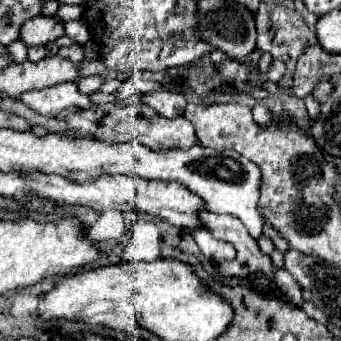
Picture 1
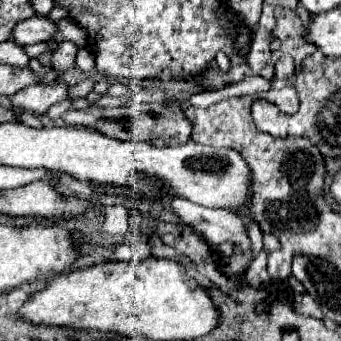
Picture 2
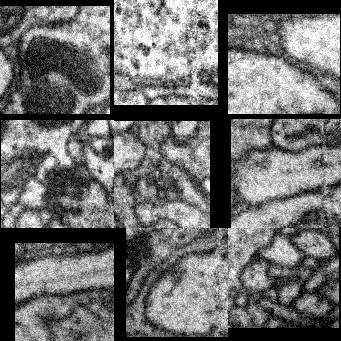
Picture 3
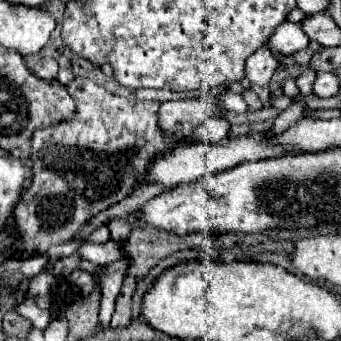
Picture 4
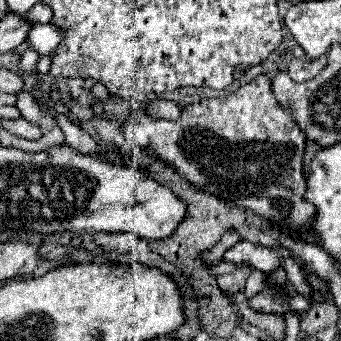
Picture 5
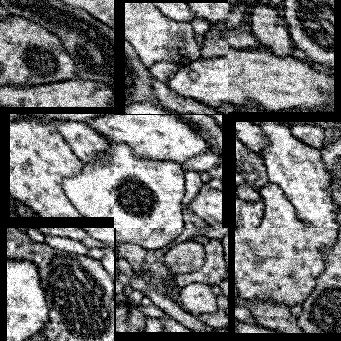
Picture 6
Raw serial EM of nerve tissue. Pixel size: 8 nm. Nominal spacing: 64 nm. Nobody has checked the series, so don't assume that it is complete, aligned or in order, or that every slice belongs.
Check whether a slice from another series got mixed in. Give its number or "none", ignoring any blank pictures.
6

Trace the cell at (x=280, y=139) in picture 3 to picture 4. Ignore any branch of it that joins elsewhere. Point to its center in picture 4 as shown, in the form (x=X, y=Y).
(x=180, y=118)

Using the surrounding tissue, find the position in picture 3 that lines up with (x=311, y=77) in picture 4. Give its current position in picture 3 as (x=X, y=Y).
(x=309, y=291)

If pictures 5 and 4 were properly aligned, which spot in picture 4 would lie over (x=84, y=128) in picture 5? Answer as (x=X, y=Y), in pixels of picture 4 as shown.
(x=256, y=128)

